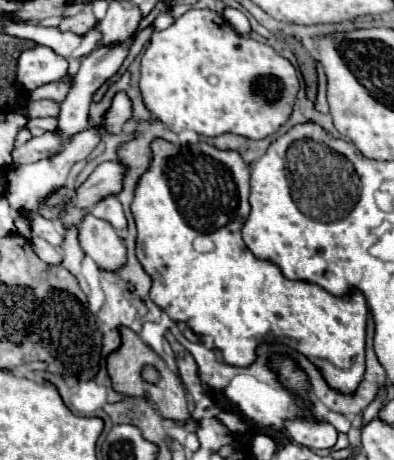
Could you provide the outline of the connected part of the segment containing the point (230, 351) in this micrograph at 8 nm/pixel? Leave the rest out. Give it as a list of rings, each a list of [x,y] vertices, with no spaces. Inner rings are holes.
[[[162,137],[154,139],[150,149],[150,167],[138,179],[130,207],[138,231],[136,257],[152,279],[150,299],[166,311],[172,321],[184,321],[194,333],[214,337],[214,347],[222,351],[224,361],[230,365],[248,367],[256,359],[254,347],[264,341],[262,335],[268,335],[270,331],[276,341],[310,357],[314,365],[322,369],[330,387],[342,393],[352,393],[364,375],[364,339],[368,317],[364,295],[358,289],[340,297],[332,295],[320,285],[286,279],[278,265],[254,257],[242,241],[242,225],[250,211],[250,165],[238,151],[200,143],[200,153],[196,151],[194,155],[188,145],[176,145]],[[200,231],[214,241],[214,251],[194,251],[192,241],[200,235]]]

